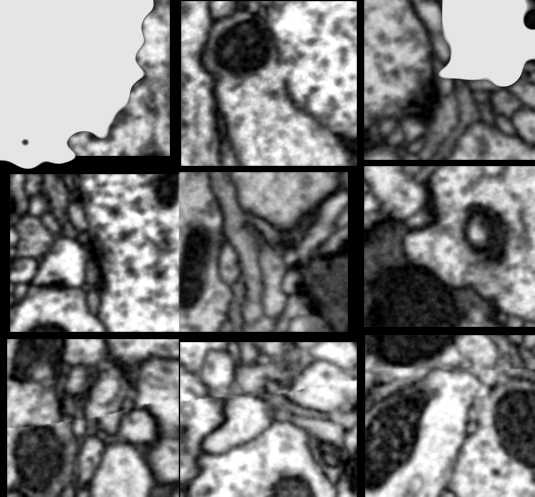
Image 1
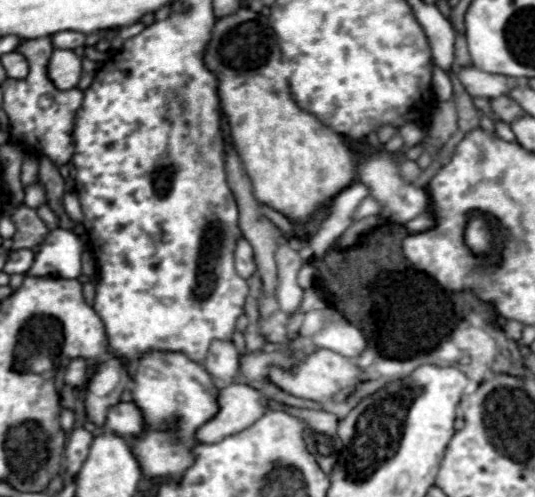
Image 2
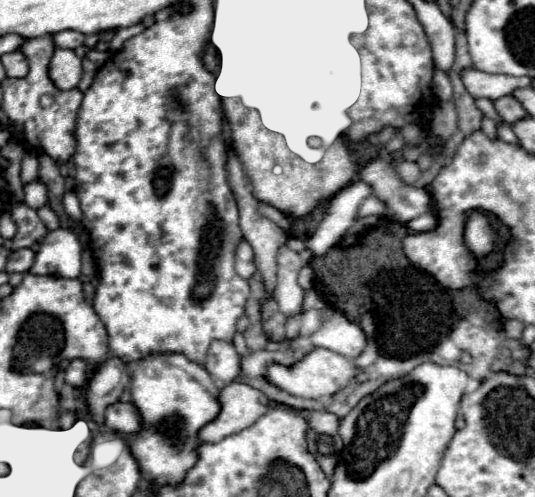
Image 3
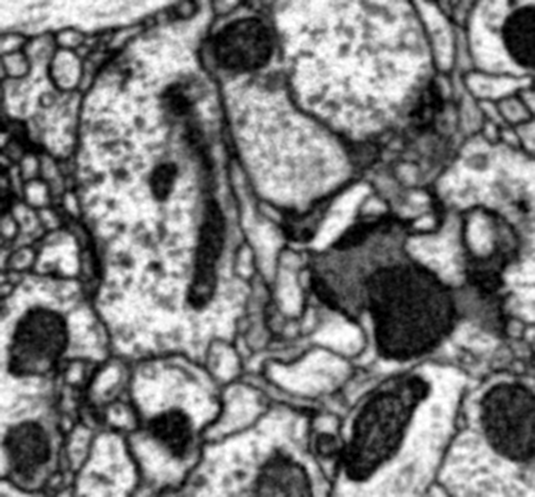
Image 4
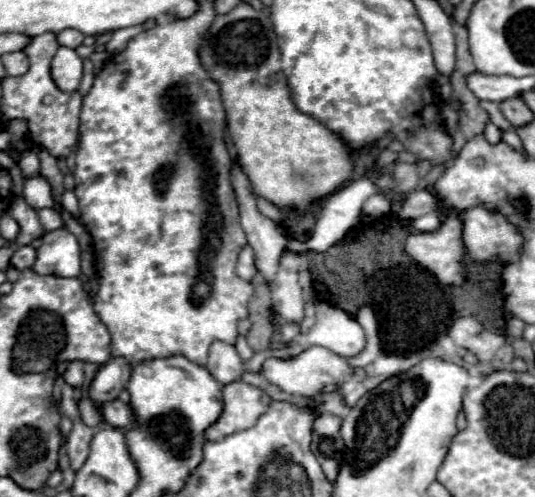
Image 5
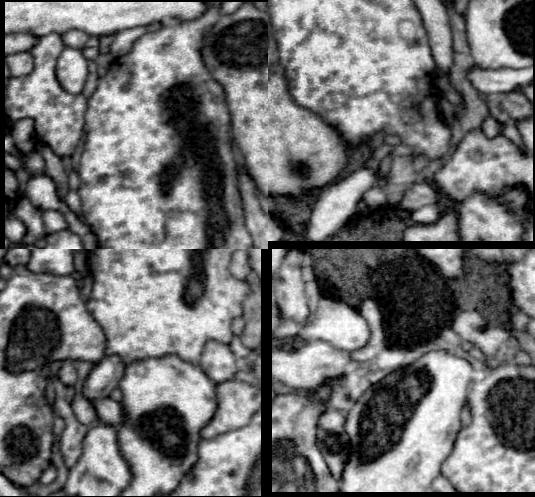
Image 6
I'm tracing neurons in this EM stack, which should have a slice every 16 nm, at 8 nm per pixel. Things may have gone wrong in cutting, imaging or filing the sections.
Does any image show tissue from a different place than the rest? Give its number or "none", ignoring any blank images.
none

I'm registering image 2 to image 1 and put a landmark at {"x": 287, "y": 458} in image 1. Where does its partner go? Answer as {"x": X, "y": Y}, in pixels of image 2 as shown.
{"x": 280, "y": 448}

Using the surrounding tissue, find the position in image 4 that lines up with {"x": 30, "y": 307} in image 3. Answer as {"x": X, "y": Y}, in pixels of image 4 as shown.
{"x": 30, "y": 307}

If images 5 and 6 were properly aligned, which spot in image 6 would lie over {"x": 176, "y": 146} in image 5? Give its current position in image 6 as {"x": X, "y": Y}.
{"x": 180, "y": 147}

